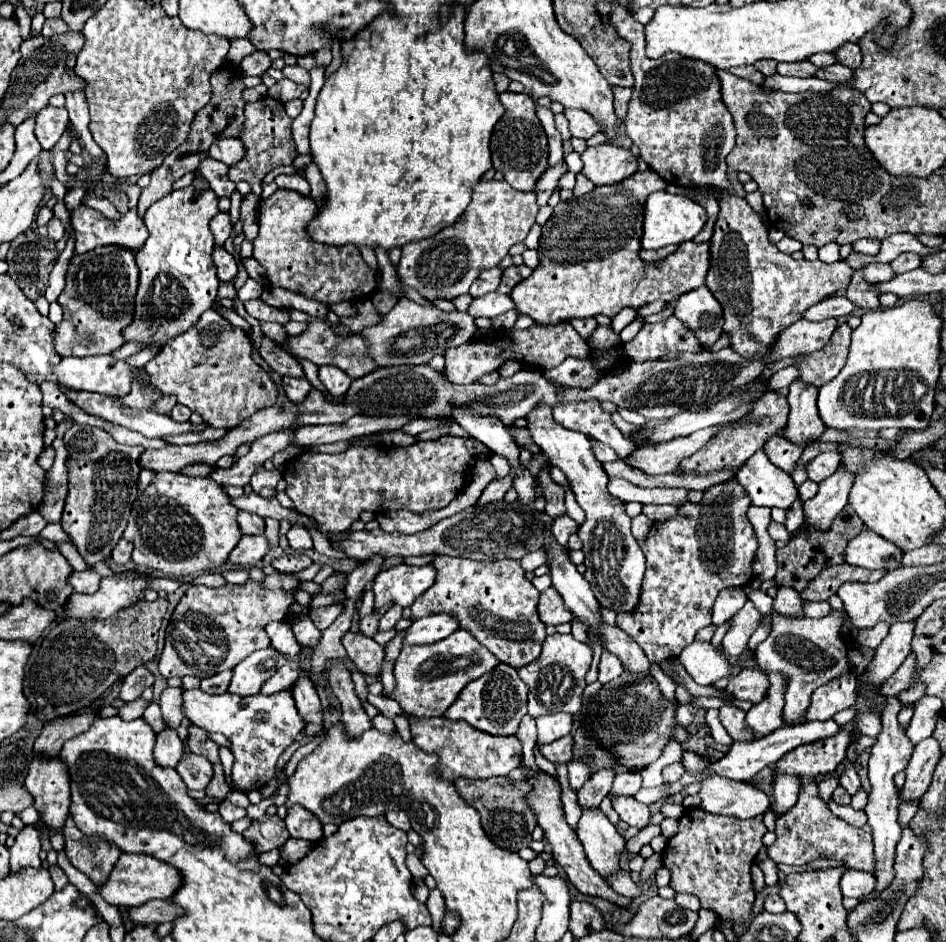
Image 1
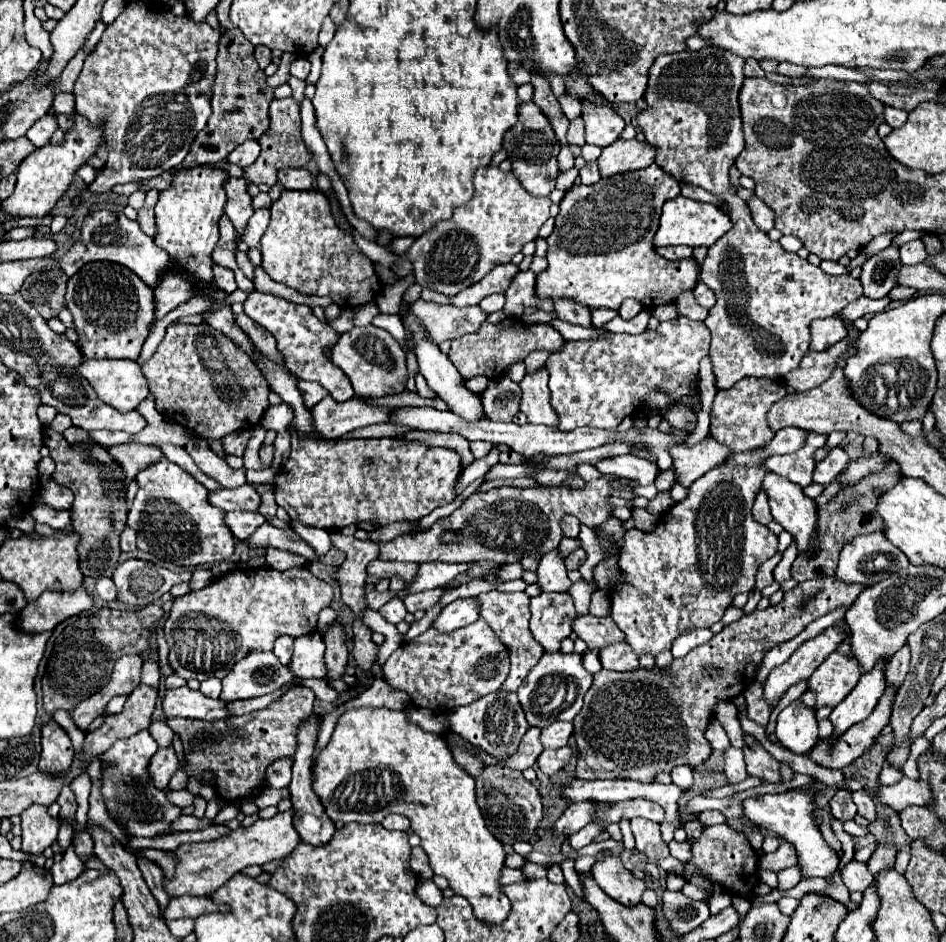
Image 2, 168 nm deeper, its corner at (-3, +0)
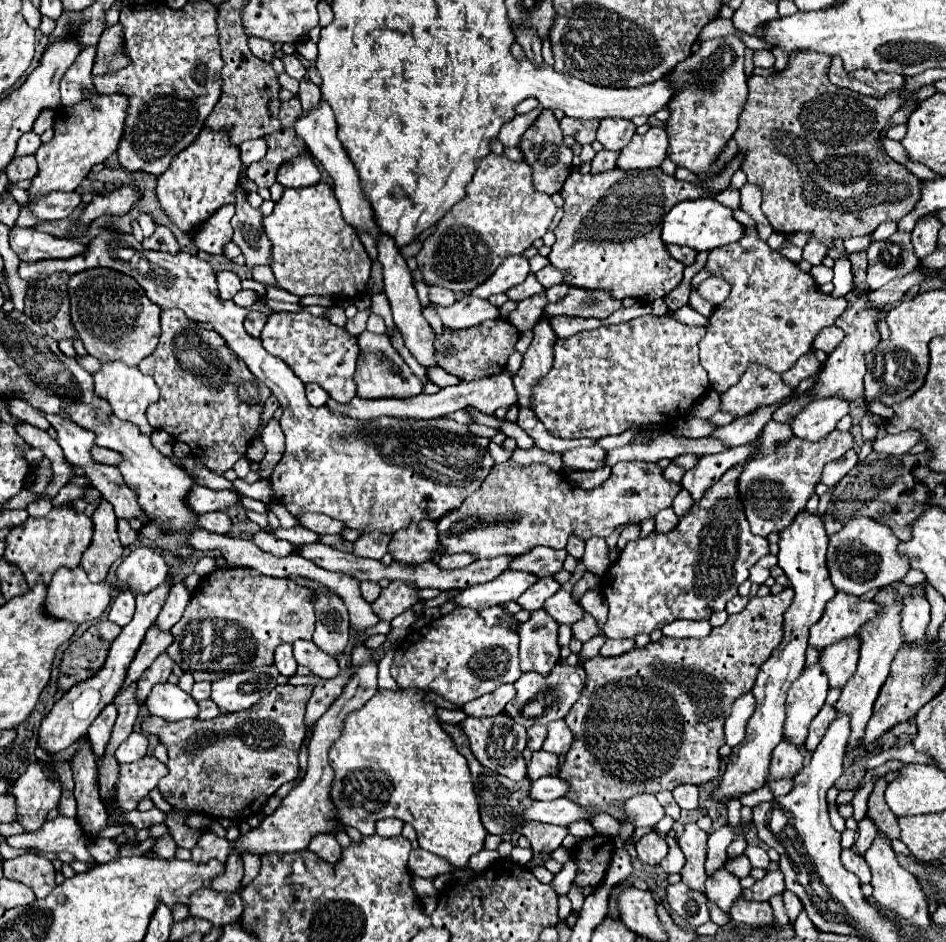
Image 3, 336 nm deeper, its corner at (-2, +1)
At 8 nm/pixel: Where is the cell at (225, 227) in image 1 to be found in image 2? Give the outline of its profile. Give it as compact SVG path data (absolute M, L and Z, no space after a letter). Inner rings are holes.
M228 215L220 217L220 239L212 251L214 263L232 269L238 273L238 263L236 263L236 231L232 229L232 223Z

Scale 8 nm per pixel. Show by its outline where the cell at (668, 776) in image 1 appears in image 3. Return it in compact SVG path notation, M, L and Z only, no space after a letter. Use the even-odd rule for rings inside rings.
M679 784L673 790L673 798L681 808L693 810L693 808L697 808L697 786L695 784L691 784L691 786L689 784Z

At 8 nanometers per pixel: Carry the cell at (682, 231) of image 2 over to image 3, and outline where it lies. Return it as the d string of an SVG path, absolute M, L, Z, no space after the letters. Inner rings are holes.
M697 198L697 200L687 200L679 202L671 208L671 212L663 220L663 230L661 238L665 244L677 244L677 246L687 246L697 252L701 250L713 250L731 242L737 242L743 236L743 226L733 218L731 210L713 198Z

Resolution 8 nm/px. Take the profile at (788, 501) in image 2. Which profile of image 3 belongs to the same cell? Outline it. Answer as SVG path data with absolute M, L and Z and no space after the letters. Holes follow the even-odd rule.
M799 512L795 520L779 532L779 566L795 590L795 598L785 612L785 636L781 646L771 654L771 658L761 666L757 682L753 686L753 694L757 700L755 714L747 724L745 740L733 748L723 780L719 782L713 798L719 802L729 800L731 796L741 796L755 788L761 788L767 780L767 768L771 764L771 752L783 738L783 724L787 720L787 688L795 682L799 672L805 668L805 650L809 640L809 628L823 616L823 608L837 594L829 580L829 572L825 566L827 554L827 534L823 528L821 516L815 512Z

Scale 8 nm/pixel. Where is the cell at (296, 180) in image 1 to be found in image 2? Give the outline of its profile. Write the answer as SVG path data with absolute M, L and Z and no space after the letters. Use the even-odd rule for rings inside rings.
M304 167L280 169L278 181L284 185L284 189L292 189L292 191L308 191L314 187L314 175Z

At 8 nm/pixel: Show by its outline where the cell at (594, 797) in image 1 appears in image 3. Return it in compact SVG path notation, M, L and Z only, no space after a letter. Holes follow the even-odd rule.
M527 822L523 826L523 836L529 838L533 848L533 860L529 860L529 866L537 866L537 856L541 852L553 852L561 846L561 840L569 834L567 826L553 826L553 824L539 824L539 822Z

